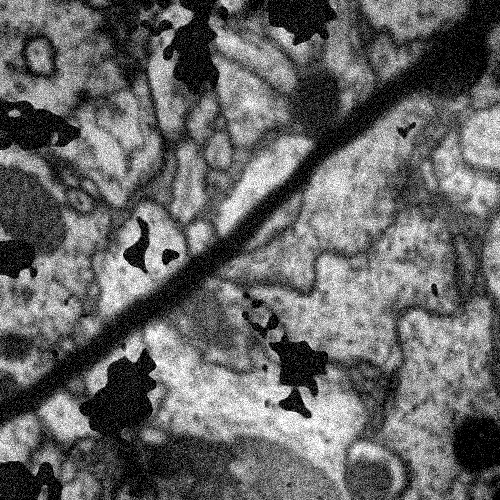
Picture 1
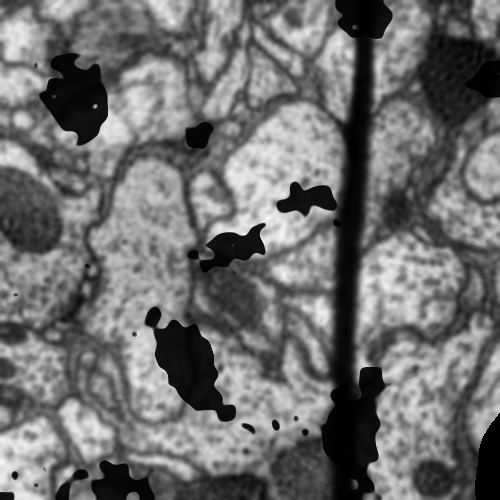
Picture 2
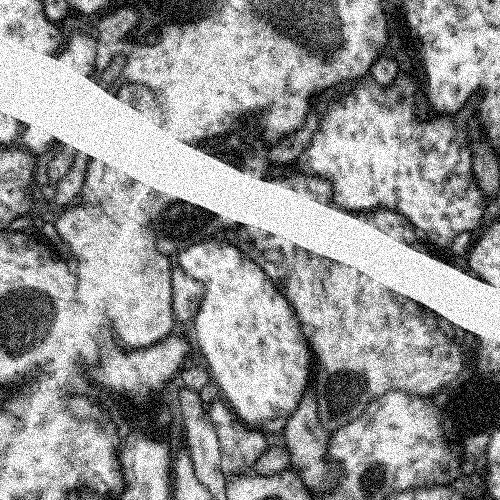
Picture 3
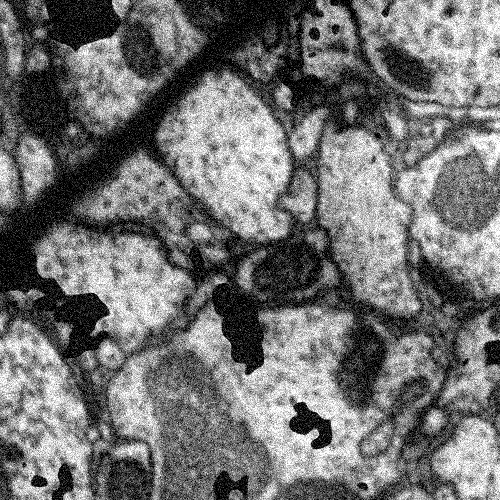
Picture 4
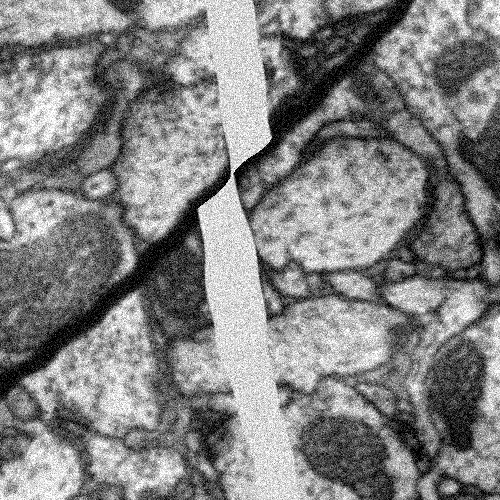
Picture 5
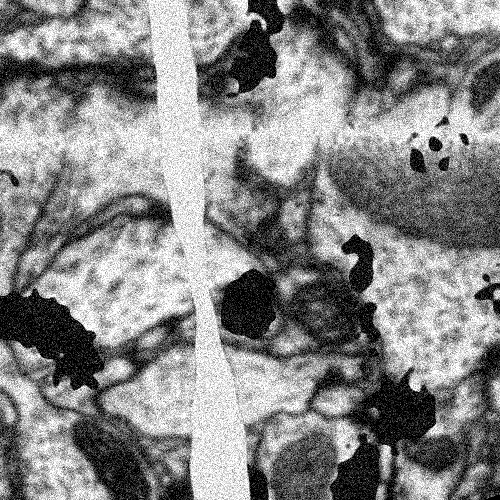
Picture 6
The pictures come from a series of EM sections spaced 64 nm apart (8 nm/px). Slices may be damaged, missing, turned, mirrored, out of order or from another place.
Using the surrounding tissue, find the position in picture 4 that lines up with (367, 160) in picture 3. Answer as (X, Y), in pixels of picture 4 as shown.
(118, 279)

